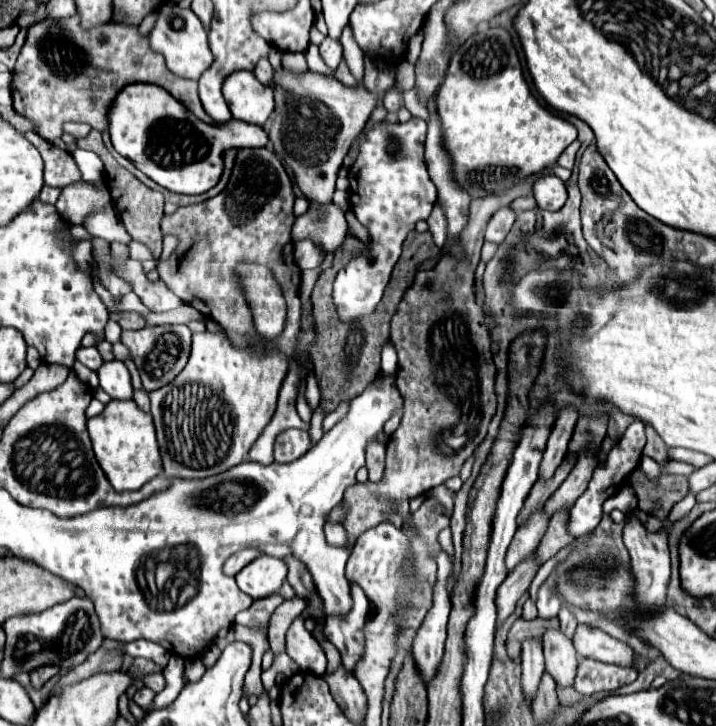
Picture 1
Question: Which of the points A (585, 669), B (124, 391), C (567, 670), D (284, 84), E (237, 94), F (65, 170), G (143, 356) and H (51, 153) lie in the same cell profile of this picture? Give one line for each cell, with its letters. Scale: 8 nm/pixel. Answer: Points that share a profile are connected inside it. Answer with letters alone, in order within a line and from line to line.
A
B
C
D
E
F H
G

